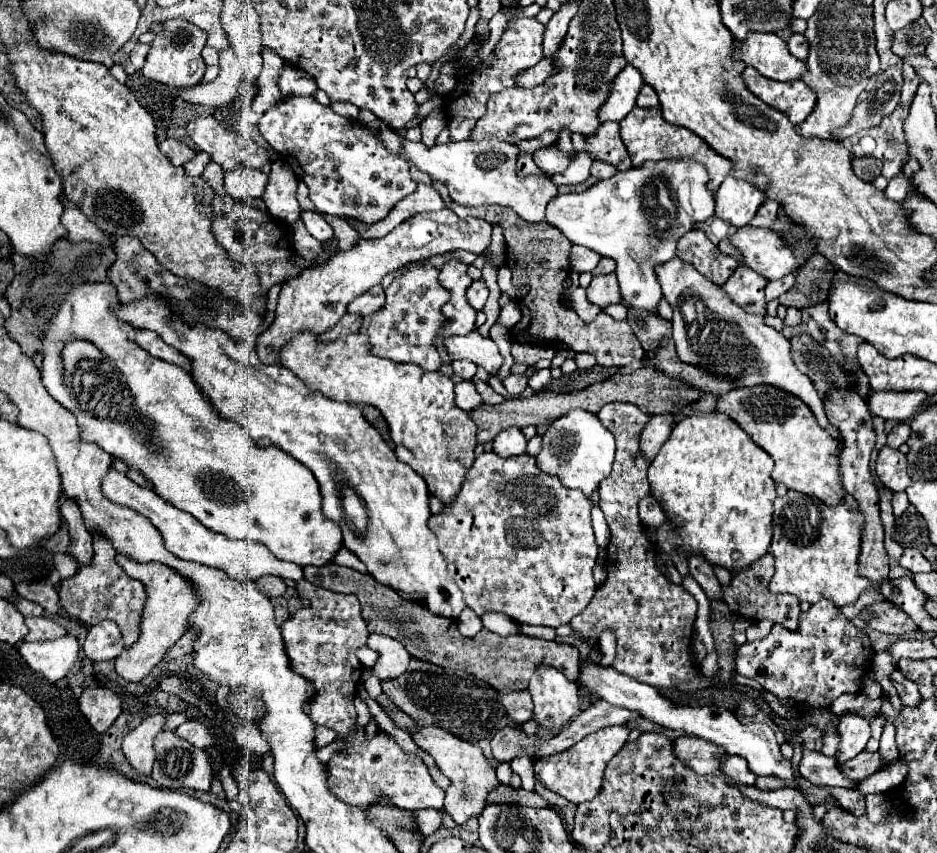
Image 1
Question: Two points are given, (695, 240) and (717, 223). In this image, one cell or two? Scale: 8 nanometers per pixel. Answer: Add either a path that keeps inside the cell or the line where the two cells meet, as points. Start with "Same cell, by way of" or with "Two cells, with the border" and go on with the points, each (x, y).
Two cells, with the border (693, 228), (704, 230), (707, 238), (723, 254), (734, 257)

